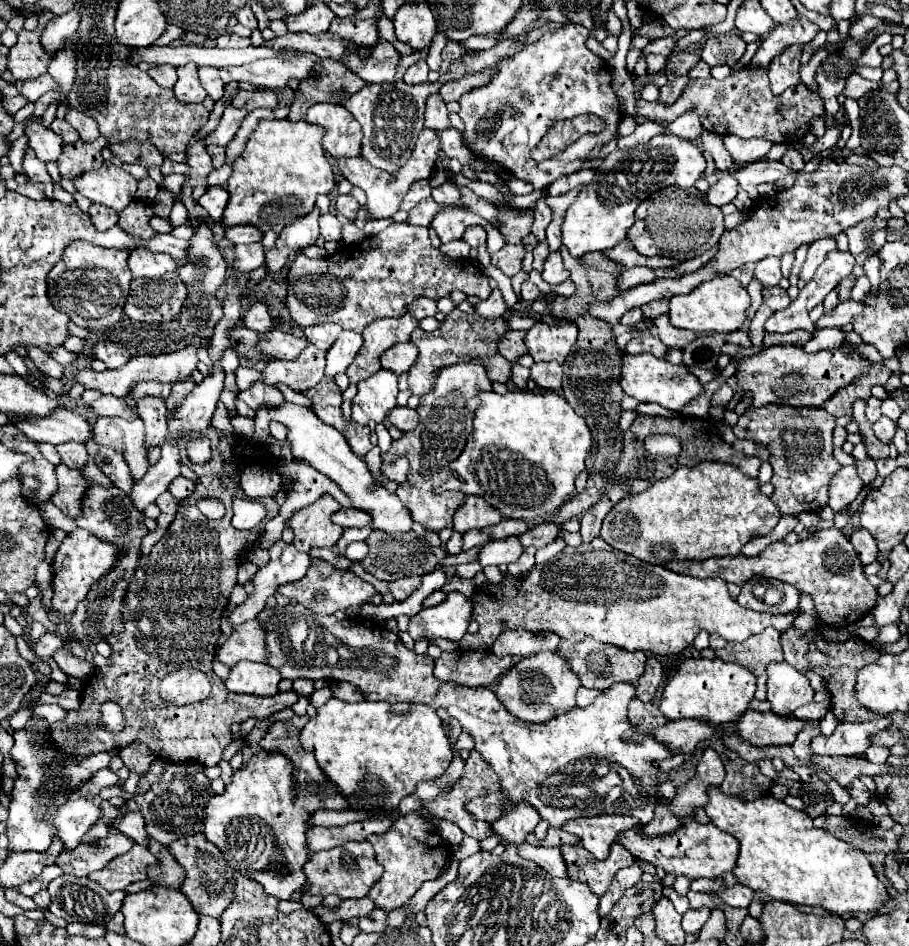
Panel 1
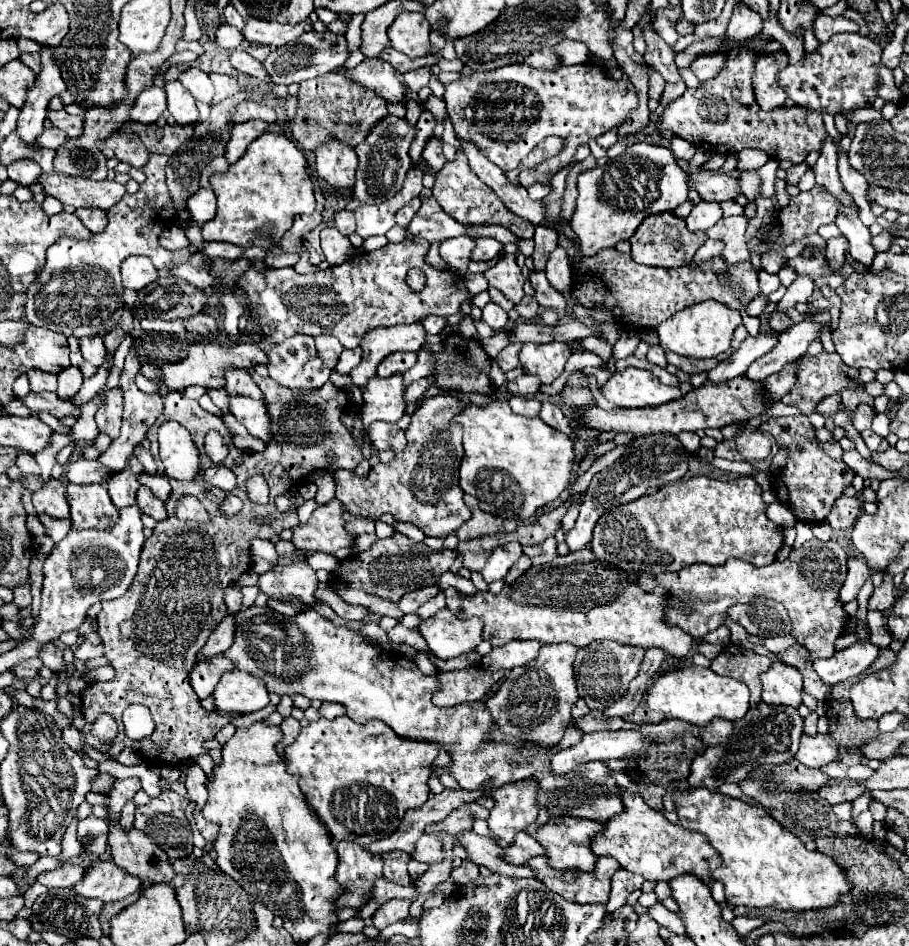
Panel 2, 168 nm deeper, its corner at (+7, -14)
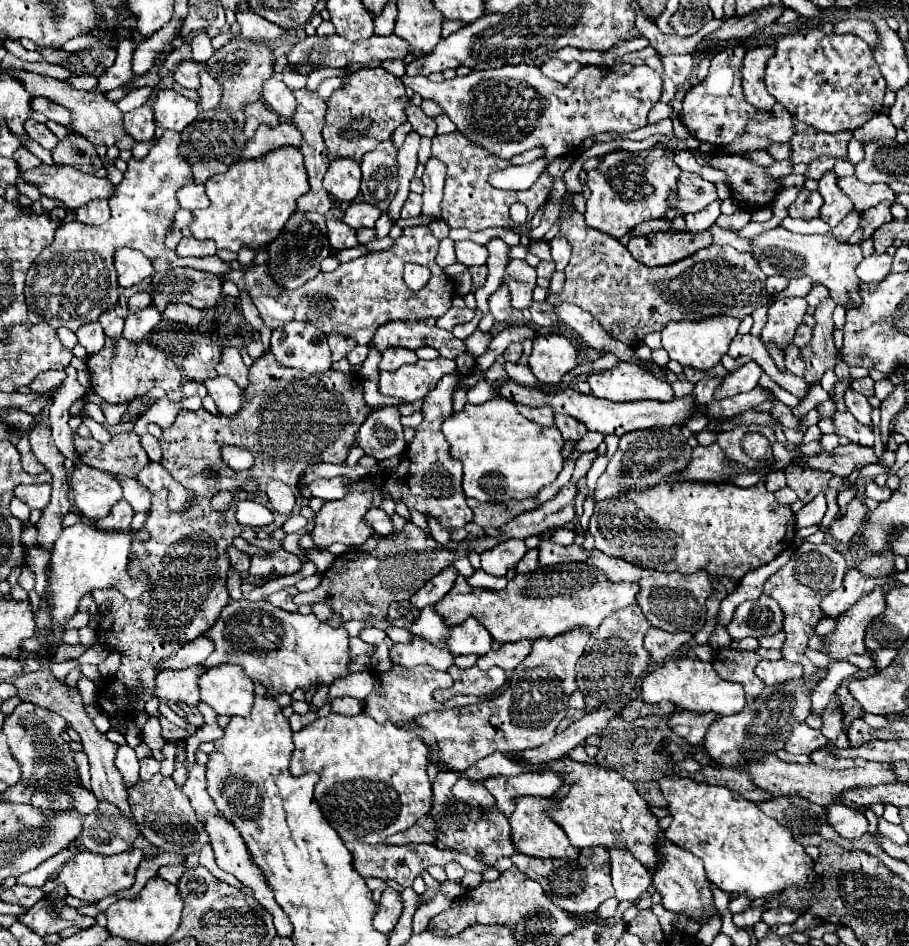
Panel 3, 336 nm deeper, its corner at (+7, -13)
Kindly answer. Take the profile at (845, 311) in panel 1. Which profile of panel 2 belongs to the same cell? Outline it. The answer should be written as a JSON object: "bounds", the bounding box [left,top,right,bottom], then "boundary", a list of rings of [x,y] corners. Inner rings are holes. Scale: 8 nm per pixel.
{"bounds":[745,322,821,382],"boundary":[[[799,322],[795,324],[791,330],[787,330],[785,334],[779,336],[777,346],[773,346],[773,350],[769,350],[769,354],[757,358],[757,362],[753,362],[745,376],[753,382],[765,380],[769,374],[779,372],[785,364],[797,360],[799,356],[803,356],[807,352],[807,346],[813,338],[817,338],[821,334],[821,326],[817,322]]]}

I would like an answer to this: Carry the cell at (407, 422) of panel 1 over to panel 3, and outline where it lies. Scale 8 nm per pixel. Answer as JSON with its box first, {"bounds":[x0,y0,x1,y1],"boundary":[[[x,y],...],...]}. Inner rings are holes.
{"bounds":[357,407,407,461],"boundary":[[[381,407],[367,415],[357,435],[357,443],[363,447],[365,455],[383,461],[405,451],[407,443],[403,439],[399,417],[401,415],[397,407]]]}

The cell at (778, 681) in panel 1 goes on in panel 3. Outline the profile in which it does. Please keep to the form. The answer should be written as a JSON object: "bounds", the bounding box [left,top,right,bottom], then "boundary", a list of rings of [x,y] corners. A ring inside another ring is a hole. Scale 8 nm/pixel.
{"bounds":[755,659,803,687],"boundary":[[[763,659],[763,661],[757,665],[755,673],[757,673],[757,677],[759,677],[767,687],[773,687],[773,685],[779,685],[779,683],[785,683],[785,681],[803,677],[801,665],[793,665],[793,663],[785,661],[785,659],[779,659],[779,661],[767,661],[767,659]]]}

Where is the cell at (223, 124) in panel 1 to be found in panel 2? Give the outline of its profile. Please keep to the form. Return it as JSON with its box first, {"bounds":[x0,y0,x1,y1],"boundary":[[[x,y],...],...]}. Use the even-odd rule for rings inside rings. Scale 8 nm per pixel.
{"bounds":[225,120,271,164],"boundary":[[[249,120],[249,122],[245,122],[245,124],[233,126],[233,130],[231,130],[231,140],[229,140],[227,152],[225,152],[227,162],[229,162],[229,164],[237,162],[237,160],[245,154],[247,146],[249,146],[257,136],[261,136],[263,132],[271,132],[271,126],[269,126],[265,120]]]}

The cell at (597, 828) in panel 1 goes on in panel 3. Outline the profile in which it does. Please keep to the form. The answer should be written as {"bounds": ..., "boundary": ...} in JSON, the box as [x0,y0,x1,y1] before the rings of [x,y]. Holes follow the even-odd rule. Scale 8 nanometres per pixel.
{"bounds":[509,797,579,861],"boundary":[[[519,797],[517,801],[517,809],[513,811],[513,815],[509,817],[509,825],[511,825],[511,833],[513,833],[513,841],[517,845],[517,851],[531,855],[531,857],[541,857],[541,859],[571,859],[575,861],[579,855],[579,849],[575,849],[565,831],[561,829],[561,825],[557,825],[551,817],[549,817],[549,809],[553,807],[553,801],[549,799],[541,799],[541,797]]]}

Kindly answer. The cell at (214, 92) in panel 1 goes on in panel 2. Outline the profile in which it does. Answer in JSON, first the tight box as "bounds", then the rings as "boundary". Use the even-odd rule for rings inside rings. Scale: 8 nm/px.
{"bounds":[179,68,213,104],"boundary":[[[187,68],[185,72],[179,74],[179,82],[195,96],[195,100],[211,104],[211,100],[213,100],[213,84],[211,84],[209,76],[203,70]]]}

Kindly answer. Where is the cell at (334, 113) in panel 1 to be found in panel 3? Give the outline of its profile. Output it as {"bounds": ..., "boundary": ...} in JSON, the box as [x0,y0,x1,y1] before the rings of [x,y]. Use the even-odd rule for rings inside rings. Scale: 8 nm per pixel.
{"bounds":[323,157,361,201],"boundary":[[[339,157],[329,163],[323,187],[339,201],[353,201],[359,193],[361,167],[349,157]]]}

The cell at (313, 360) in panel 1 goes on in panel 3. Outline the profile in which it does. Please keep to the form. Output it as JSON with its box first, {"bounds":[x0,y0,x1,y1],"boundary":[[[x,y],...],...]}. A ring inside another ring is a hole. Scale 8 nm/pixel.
{"bounds":[269,321,331,375],"boundary":[[[291,321],[273,331],[269,351],[277,363],[311,375],[331,369],[331,353],[325,335],[307,321]]]}

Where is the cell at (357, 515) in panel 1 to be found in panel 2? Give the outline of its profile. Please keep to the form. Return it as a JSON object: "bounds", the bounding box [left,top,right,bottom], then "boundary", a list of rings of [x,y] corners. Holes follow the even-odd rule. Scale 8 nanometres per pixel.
{"bounds":[345,518,375,534],"boundary":[[[353,518],[351,522],[347,522],[345,528],[353,534],[375,534],[375,522],[369,518]]]}

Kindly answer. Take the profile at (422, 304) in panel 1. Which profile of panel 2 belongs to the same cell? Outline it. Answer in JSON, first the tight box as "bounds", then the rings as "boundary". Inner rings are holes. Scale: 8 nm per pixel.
{"bounds":[421,316,447,334],"boundary":[[[429,316],[421,324],[425,326],[427,334],[439,334],[447,326],[447,318],[443,318],[443,316]]]}

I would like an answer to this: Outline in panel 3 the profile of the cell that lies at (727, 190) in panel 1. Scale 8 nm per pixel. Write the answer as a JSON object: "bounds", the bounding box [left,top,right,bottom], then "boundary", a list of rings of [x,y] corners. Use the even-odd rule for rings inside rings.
{"bounds":[683,201,721,233],"boundary":[[[713,201],[713,203],[707,205],[703,211],[699,211],[699,213],[689,213],[689,215],[685,215],[683,219],[685,219],[687,231],[699,233],[699,231],[709,229],[719,215],[721,215],[721,211],[719,211],[719,201]]]}

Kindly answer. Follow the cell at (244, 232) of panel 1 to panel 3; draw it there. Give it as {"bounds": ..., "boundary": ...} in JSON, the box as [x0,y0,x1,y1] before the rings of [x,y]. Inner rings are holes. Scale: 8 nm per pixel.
{"bounds":[177,239,217,257],"boundary":[[[181,239],[177,245],[177,255],[193,255],[193,257],[207,257],[217,255],[217,245],[213,241],[197,241],[197,239]]]}

